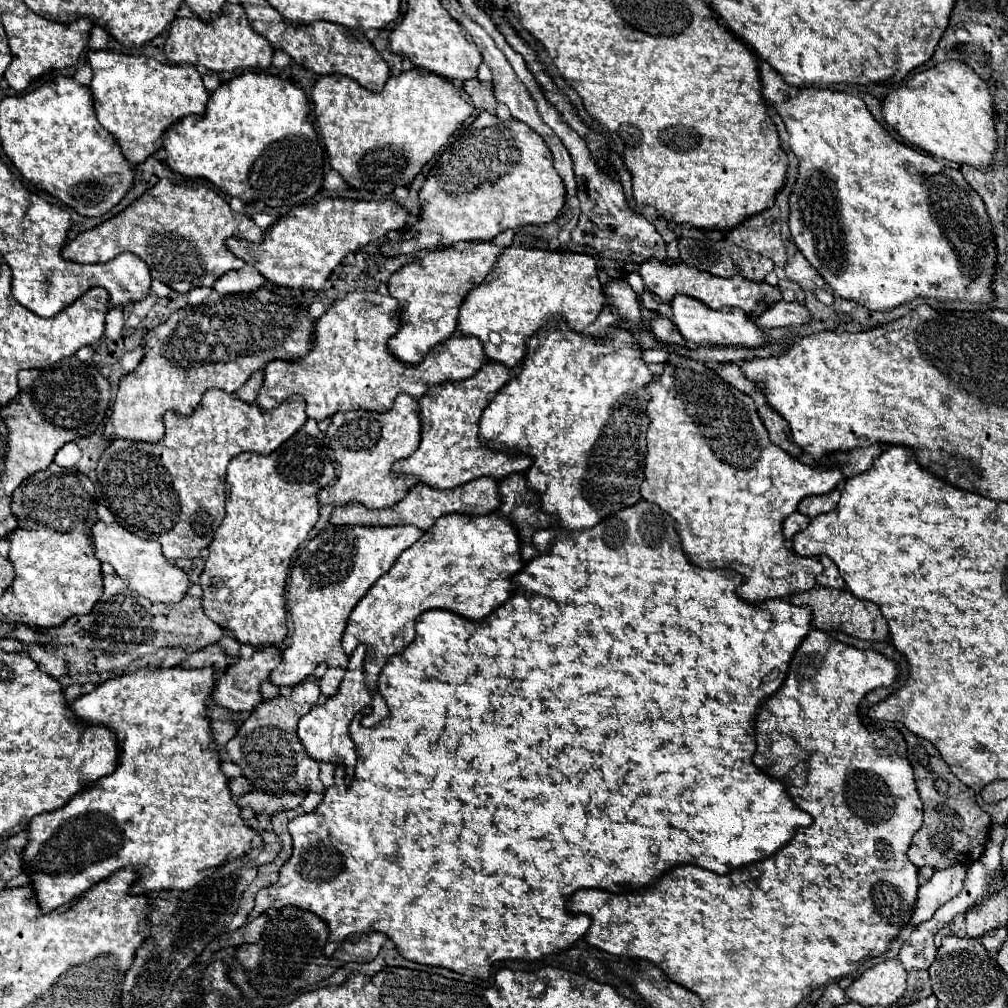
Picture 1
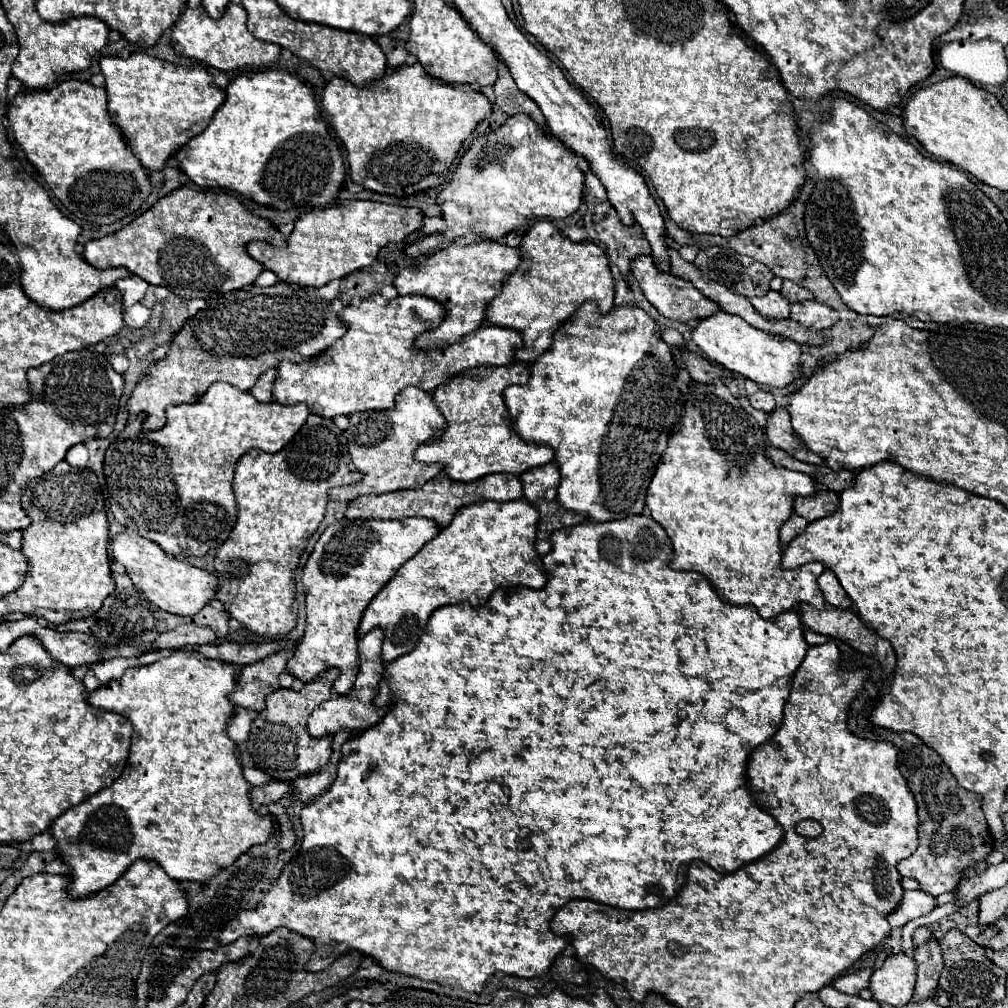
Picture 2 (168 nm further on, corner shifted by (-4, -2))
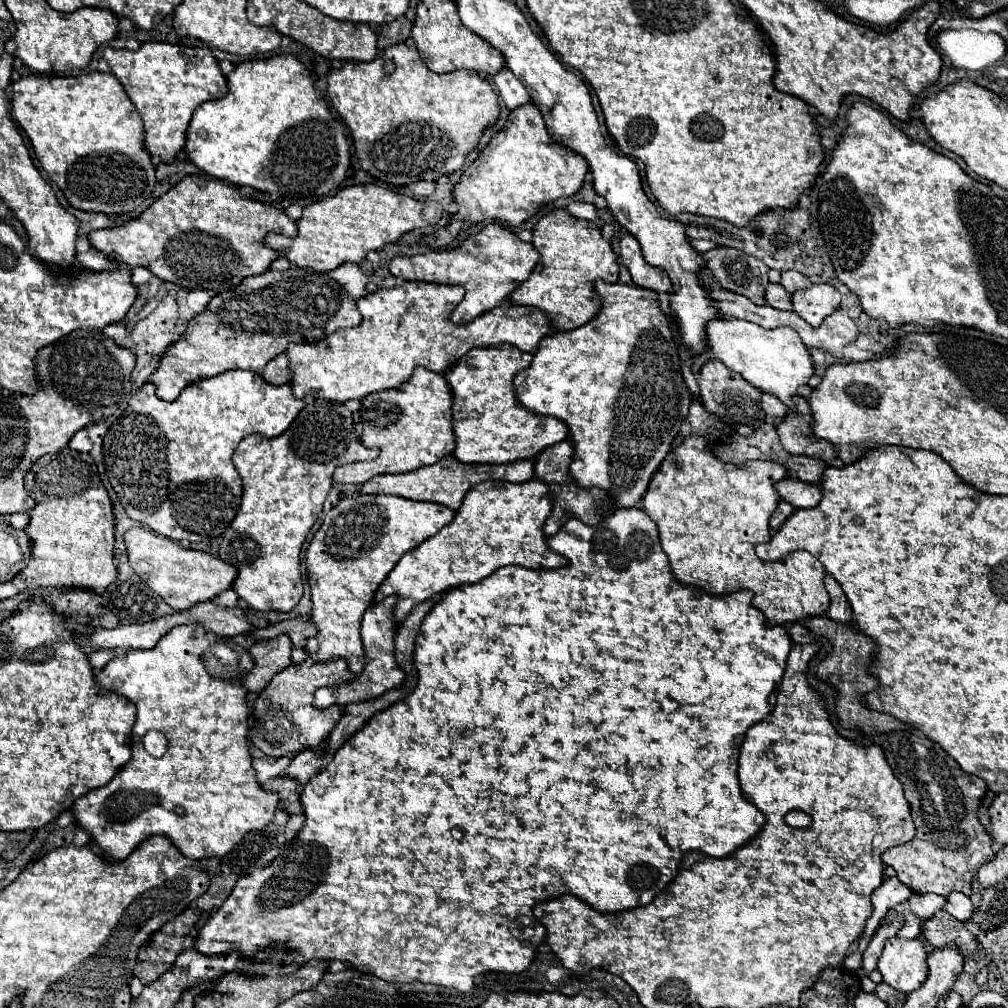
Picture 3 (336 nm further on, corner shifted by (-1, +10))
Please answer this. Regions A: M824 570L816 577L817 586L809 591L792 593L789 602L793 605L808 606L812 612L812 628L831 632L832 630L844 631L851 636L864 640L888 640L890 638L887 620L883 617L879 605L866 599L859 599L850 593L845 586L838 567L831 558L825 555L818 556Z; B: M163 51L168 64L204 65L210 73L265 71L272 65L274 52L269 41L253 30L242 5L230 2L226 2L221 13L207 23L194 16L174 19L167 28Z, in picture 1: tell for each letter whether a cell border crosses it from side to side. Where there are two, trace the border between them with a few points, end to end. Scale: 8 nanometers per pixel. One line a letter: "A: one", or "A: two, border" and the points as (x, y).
A: two, border (817, 585), (832, 587), (846, 588)
B: one

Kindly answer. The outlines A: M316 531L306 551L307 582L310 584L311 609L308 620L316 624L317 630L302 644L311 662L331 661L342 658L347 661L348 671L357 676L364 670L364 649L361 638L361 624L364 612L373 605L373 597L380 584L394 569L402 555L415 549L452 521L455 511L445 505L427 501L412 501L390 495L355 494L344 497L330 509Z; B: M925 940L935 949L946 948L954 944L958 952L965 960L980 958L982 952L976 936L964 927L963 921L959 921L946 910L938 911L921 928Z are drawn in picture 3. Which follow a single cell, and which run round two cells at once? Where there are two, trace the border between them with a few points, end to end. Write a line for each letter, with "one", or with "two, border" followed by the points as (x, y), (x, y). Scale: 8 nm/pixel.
A: one
B: one

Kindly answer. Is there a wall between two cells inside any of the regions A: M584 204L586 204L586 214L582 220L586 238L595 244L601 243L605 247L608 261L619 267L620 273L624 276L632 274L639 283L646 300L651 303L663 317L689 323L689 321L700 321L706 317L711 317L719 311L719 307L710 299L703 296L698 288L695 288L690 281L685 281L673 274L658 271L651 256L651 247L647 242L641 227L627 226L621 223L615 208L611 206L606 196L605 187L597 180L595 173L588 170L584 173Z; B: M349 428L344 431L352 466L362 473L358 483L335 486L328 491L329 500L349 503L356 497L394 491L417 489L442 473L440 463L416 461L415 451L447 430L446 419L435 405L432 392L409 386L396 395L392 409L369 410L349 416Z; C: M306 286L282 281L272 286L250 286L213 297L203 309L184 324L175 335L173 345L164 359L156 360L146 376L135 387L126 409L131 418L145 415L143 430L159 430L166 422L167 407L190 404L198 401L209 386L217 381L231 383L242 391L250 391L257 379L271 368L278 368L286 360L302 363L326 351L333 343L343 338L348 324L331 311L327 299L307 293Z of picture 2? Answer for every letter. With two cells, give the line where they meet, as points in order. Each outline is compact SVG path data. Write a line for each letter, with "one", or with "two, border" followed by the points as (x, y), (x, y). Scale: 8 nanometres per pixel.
A: two, border (650, 255), (639, 255), (629, 265), (630, 273)
B: one
C: one

